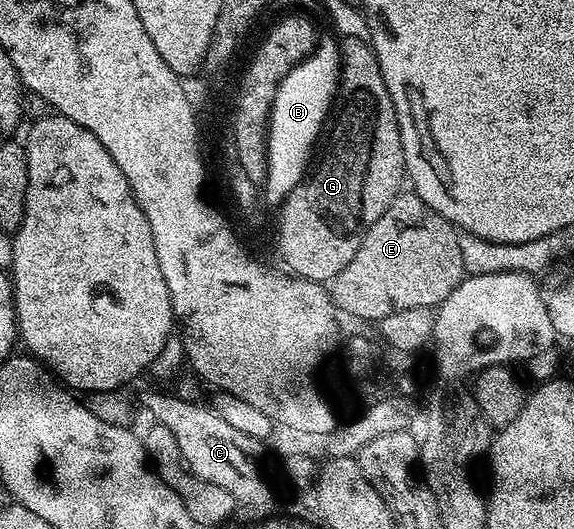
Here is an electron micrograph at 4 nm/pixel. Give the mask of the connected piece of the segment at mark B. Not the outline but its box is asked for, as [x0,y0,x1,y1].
[268,40,340,206]

